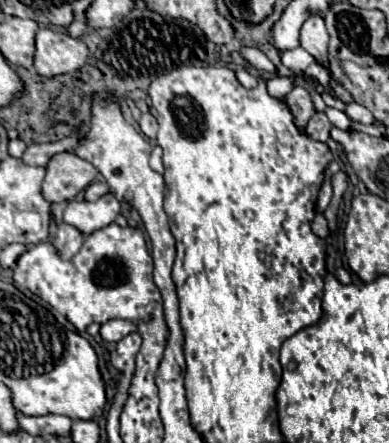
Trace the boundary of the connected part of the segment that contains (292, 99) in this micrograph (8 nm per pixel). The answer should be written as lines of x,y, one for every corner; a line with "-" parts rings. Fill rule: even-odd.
294,87
288,95
286,95
286,103
296,119
296,125
300,129
306,127
306,123
310,121
310,117
314,115
314,103
312,103
312,97
310,97
310,91
304,89
304,87

